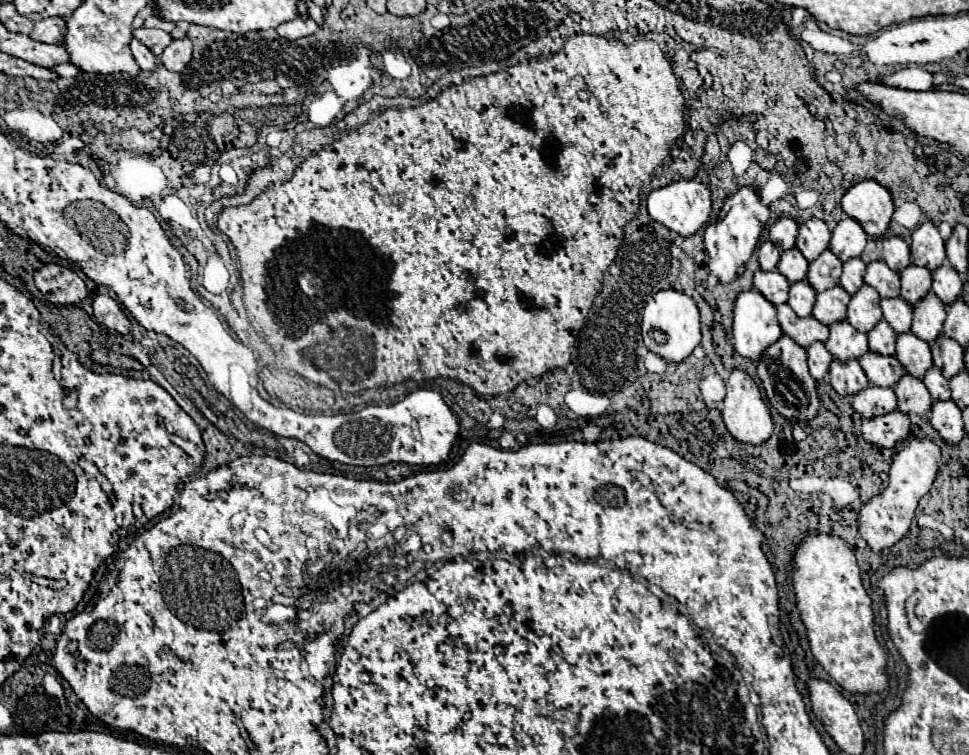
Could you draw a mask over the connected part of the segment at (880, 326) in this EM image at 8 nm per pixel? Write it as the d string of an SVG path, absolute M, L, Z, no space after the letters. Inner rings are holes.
M881 319L869 333L869 349L881 355L895 355L895 331L887 327L887 321Z

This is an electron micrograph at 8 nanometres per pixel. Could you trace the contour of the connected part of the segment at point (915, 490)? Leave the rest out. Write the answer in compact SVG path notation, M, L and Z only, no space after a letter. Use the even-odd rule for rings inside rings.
M915 437L901 451L893 455L889 471L889 487L881 495L865 503L859 513L859 531L867 539L871 549L883 551L907 535L917 503L931 489L941 463L943 463L941 447L931 437Z

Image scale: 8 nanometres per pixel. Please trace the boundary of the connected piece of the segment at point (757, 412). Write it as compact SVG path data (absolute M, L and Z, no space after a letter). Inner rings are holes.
M733 369L731 371L731 377L727 381L727 395L723 399L721 413L723 413L725 427L739 441L759 445L759 443L767 441L771 437L771 433L773 433L773 419L771 419L769 405L765 403L763 395L761 395L761 391L757 387L757 383L743 369Z

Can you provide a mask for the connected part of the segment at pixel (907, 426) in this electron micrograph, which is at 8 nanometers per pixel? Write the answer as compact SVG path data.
M899 409L887 415L879 415L875 419L865 419L861 427L863 439L879 447L893 447L895 443L903 441L909 435L909 431L911 431L911 419L909 415L903 415L903 411Z

